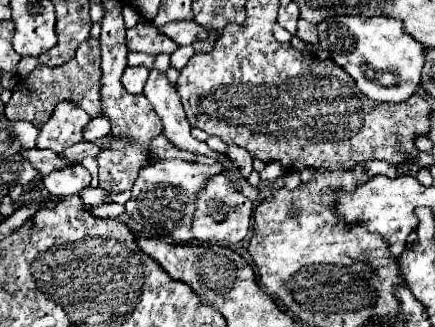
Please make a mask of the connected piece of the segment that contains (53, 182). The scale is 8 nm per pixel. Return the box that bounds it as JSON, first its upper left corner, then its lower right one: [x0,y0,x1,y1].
[43,164,91,198]

